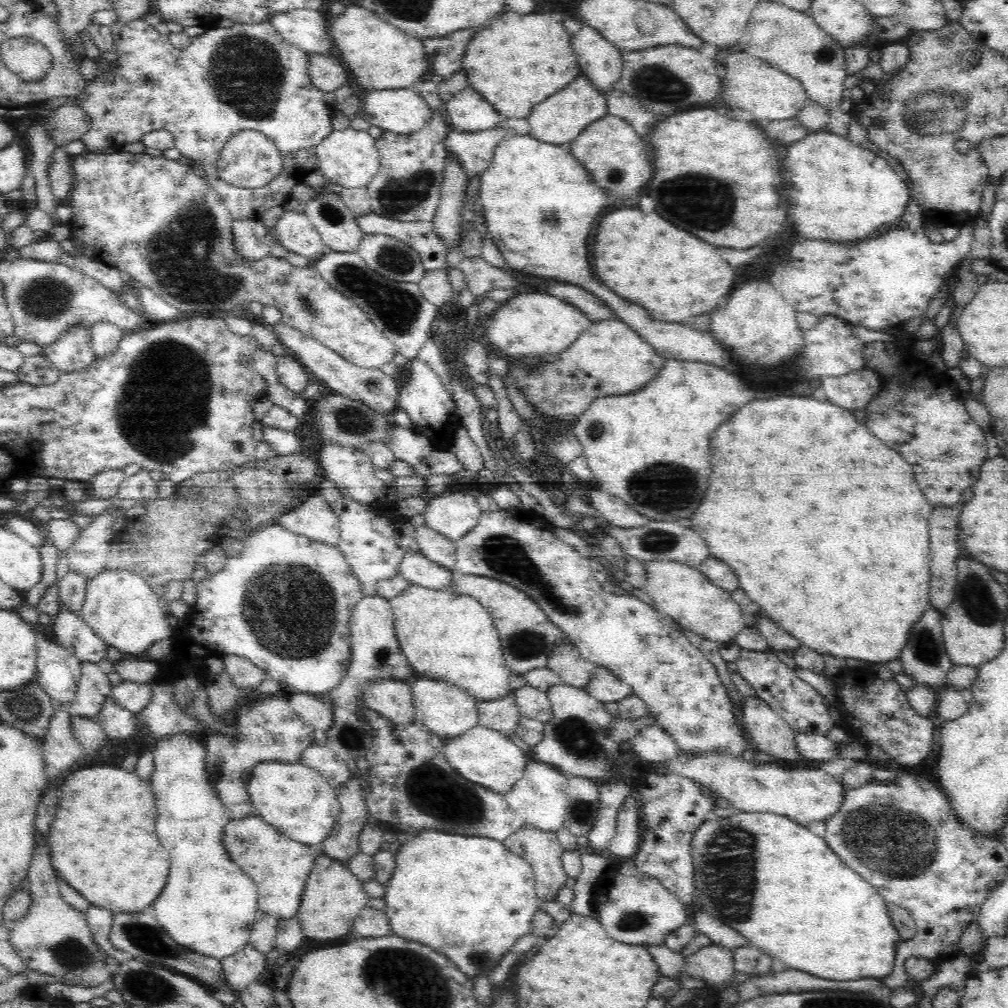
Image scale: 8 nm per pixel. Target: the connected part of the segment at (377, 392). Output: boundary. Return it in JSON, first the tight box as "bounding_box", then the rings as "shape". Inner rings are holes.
{"bounding_box":[272,322,399,417],"shape":[[[280,322],[272,326],[280,342],[287,348],[288,352],[299,361],[308,371],[312,372],[321,384],[327,386],[337,394],[350,399],[360,401],[369,408],[386,414],[389,417],[398,410],[399,393],[398,384],[390,375],[386,375],[380,368],[362,368],[347,360],[344,360],[337,352],[330,350],[321,342],[306,336],[297,328]]]}

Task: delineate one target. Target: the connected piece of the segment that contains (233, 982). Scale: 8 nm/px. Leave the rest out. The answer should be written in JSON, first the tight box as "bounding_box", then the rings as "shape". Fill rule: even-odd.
{"bounding_box":[220,944,266,996],"shape":[[[248,944],[240,952],[220,959],[227,990],[235,996],[262,974],[266,967],[266,955]]]}

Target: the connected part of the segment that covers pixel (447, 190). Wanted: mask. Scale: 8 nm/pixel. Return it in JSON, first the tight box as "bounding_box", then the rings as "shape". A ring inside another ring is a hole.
{"bounding_box":[432,153,469,250],"shape":[[[451,153],[447,154],[442,174],[440,206],[432,218],[432,227],[450,250],[460,244],[460,225],[463,222],[460,212],[464,206],[469,176],[463,164]]]}

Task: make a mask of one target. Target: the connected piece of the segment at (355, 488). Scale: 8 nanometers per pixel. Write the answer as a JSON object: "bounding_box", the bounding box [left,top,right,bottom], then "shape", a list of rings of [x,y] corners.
{"bounding_box":[318,442,386,504],"shape":[[[320,442],[321,454],[318,459],[321,475],[332,480],[339,488],[341,496],[347,496],[356,502],[362,504],[373,504],[384,501],[386,494],[384,492],[386,484],[374,475],[374,466],[368,456],[368,452],[350,451],[344,448],[342,444],[335,442]]]}

